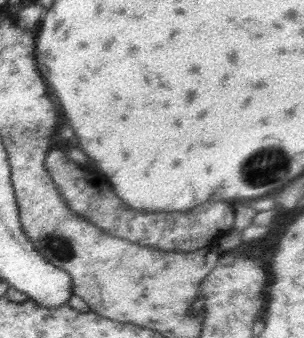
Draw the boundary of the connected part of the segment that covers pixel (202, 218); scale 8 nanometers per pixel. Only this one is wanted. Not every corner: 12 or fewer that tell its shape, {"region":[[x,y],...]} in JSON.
{"region":[[49,150],[66,207],[112,236],[169,252],[215,245],[225,201],[136,211],[106,177]]}

